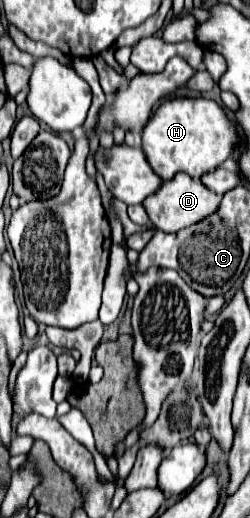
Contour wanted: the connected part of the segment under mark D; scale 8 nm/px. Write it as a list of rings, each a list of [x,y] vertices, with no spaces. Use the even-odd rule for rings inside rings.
[[[179,172],[173,180],[167,180],[161,188],[161,192],[157,192],[157,196],[149,196],[149,200],[145,200],[145,210],[151,218],[151,222],[163,230],[163,232],[179,232],[187,226],[193,226],[201,220],[205,220],[207,216],[211,216],[213,212],[217,212],[221,204],[221,196],[211,192],[201,180],[191,178],[185,172]]]

